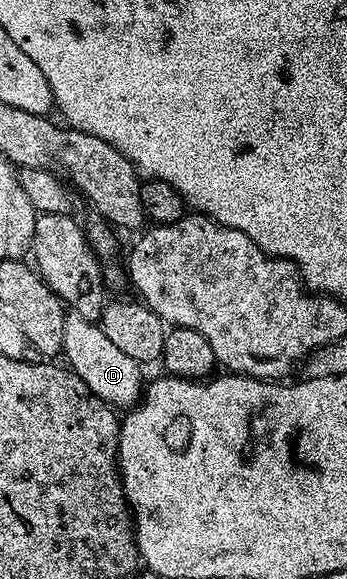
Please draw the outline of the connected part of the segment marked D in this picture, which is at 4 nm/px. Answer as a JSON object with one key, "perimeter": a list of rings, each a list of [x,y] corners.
{"perimeter":[[[73,312],[67,313],[62,354],[66,358],[65,365],[84,380],[96,397],[105,400],[112,408],[126,410],[138,404],[144,390],[141,363],[120,352],[120,348],[104,336],[98,322],[90,322]]]}

